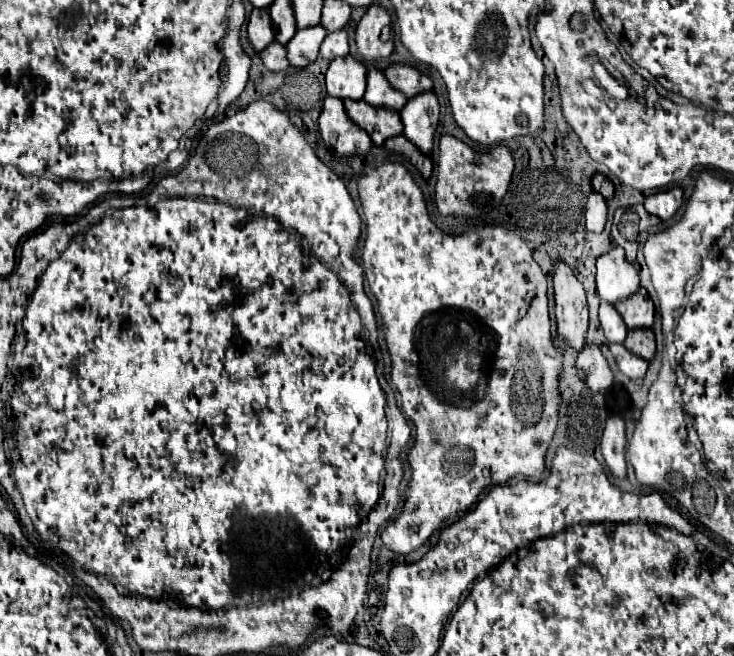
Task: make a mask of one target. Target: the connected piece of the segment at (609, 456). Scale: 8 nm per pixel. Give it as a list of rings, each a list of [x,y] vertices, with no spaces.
[[[613,416],[607,420],[607,426],[605,426],[605,432],[601,438],[601,450],[603,450],[603,458],[605,458],[611,474],[619,480],[623,480],[627,476],[625,446],[627,446],[625,422],[623,422],[623,418]]]

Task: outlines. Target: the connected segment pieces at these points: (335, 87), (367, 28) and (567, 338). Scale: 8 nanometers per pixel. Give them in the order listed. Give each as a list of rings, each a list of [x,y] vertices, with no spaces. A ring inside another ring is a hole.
[[[353,56],[337,58],[325,74],[327,94],[339,100],[361,100],[365,94],[365,64]]]
[[[371,4],[367,14],[361,18],[355,30],[355,44],[357,52],[363,60],[377,60],[389,58],[393,52],[393,40],[381,40],[383,28],[389,26],[389,14],[385,8]]]
[[[559,262],[555,264],[553,286],[557,334],[573,352],[579,352],[585,346],[585,336],[589,330],[587,298],[583,284],[573,276],[567,264]]]

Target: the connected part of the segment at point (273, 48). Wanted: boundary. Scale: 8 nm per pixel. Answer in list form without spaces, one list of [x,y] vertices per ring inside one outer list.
[[[271,42],[259,56],[261,56],[265,68],[271,72],[281,72],[281,70],[287,70],[287,66],[289,66],[285,46],[281,46],[281,44]]]

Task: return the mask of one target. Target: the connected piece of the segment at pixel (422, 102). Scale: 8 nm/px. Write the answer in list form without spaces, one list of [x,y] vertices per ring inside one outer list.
[[[425,92],[423,96],[407,100],[405,108],[399,114],[405,126],[405,138],[413,142],[421,150],[421,154],[429,156],[433,148],[433,134],[439,122],[439,102],[435,94]]]

